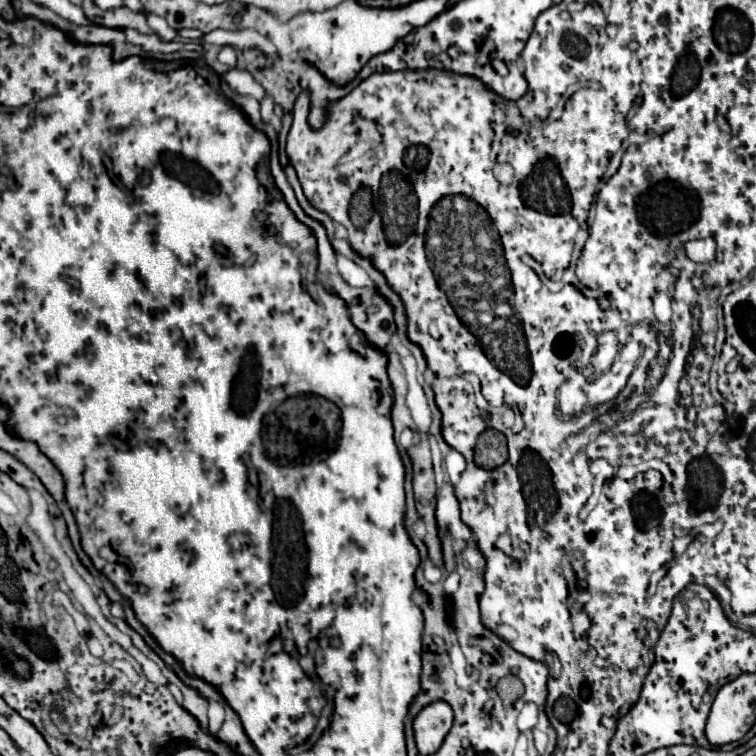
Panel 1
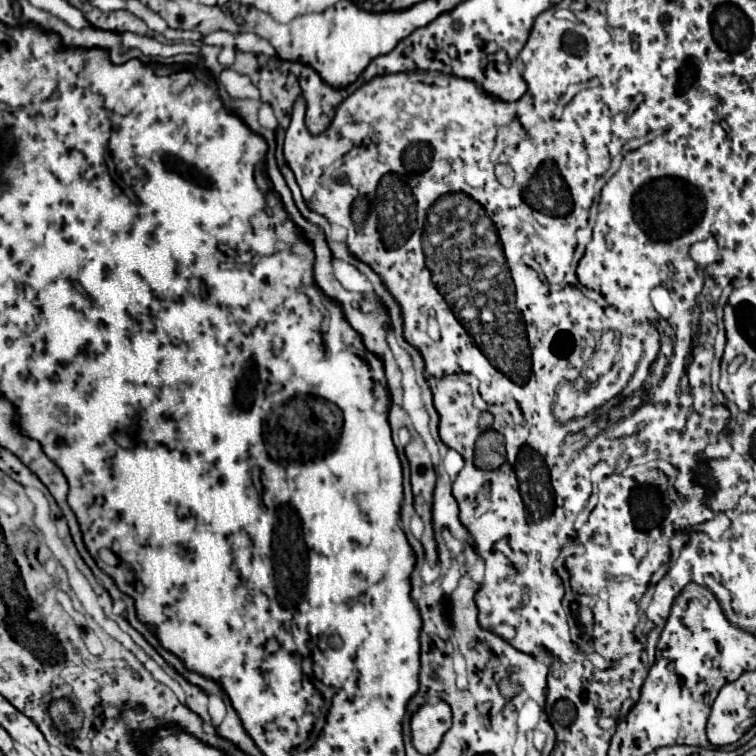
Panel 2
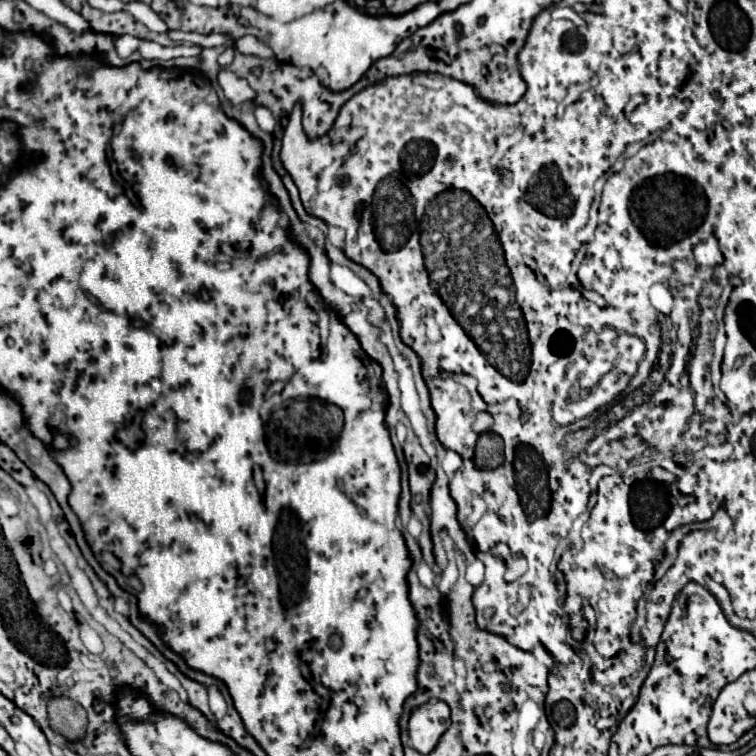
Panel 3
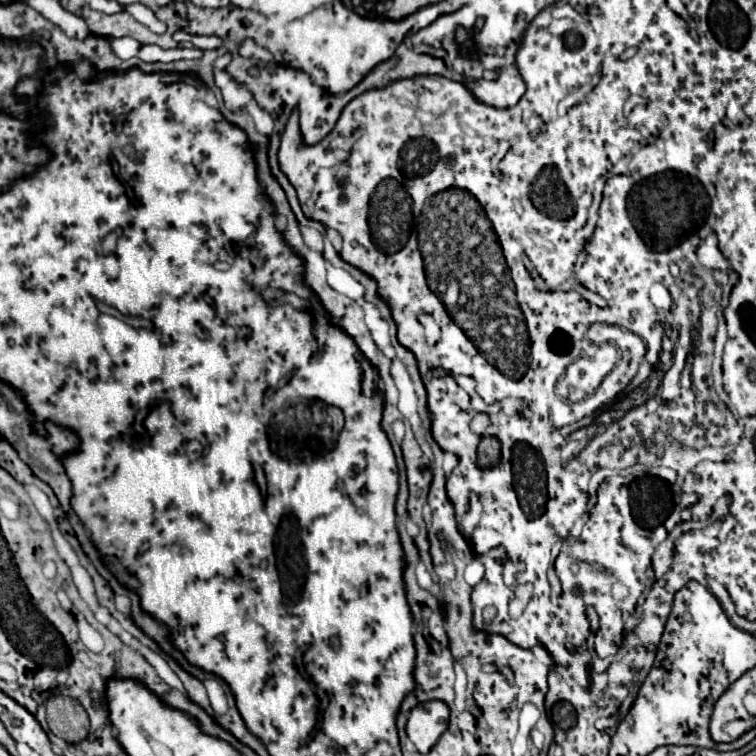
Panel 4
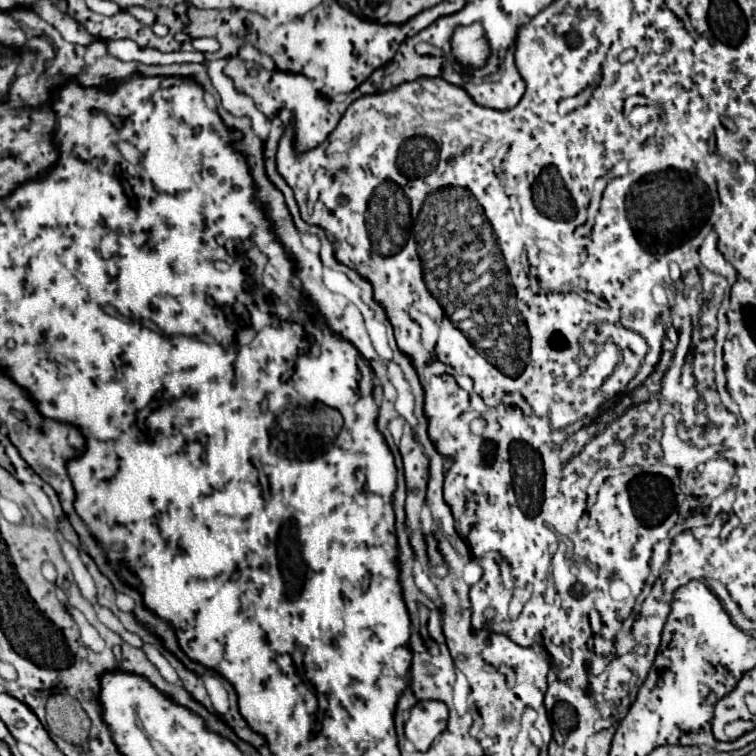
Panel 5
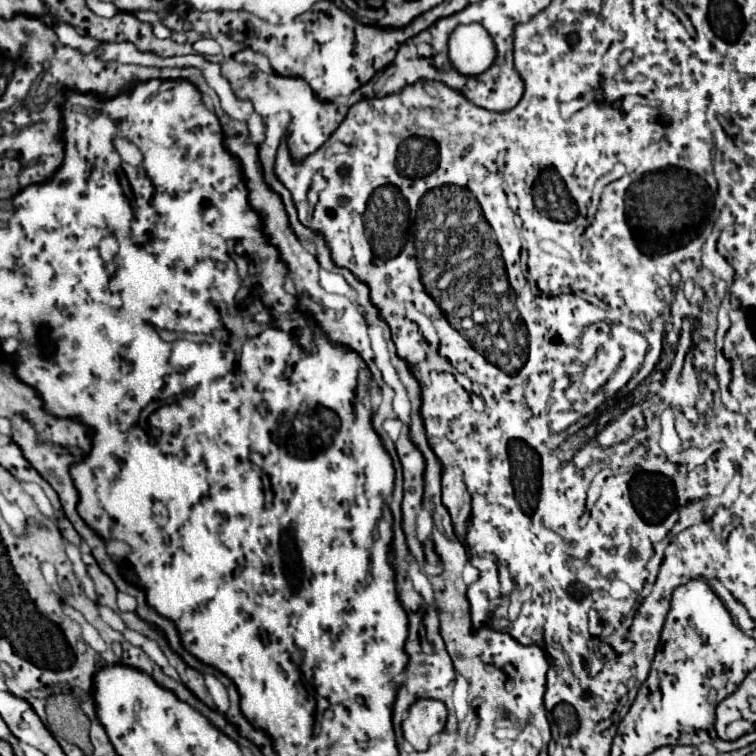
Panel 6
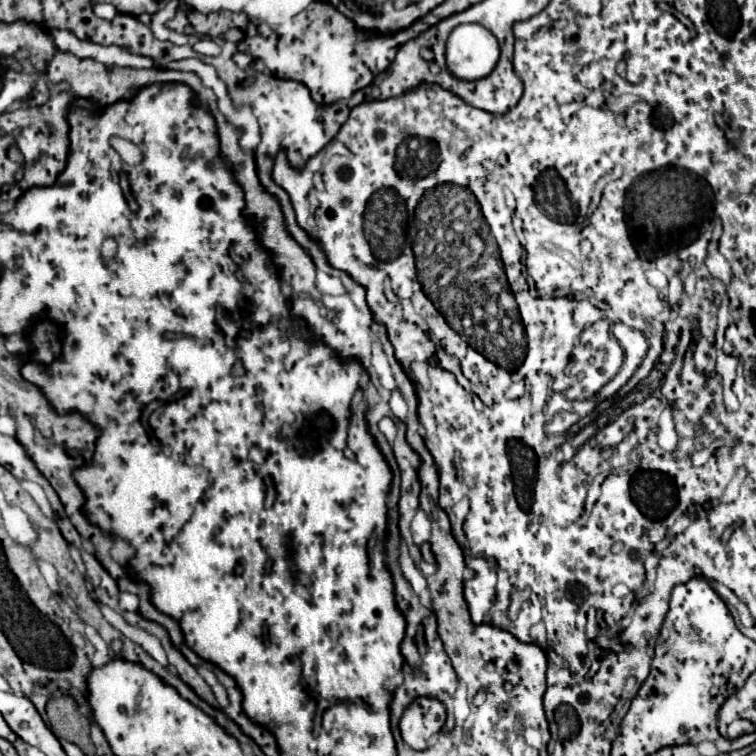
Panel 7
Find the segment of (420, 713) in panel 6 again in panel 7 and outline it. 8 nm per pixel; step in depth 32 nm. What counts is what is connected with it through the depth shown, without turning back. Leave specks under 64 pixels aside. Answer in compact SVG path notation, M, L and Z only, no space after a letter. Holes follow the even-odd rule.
M416 698L400 720L400 732L414 750L426 750L430 736L438 734L446 722L446 708L440 700Z

